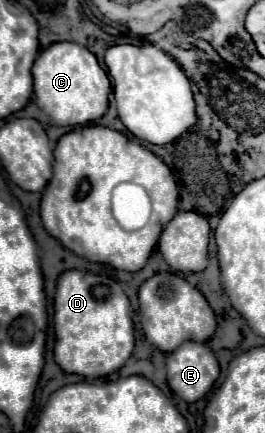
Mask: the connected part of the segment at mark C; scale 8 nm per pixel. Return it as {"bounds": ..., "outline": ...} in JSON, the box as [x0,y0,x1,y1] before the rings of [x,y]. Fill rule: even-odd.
{"bounds":[32,42,112,126],"outline":[[[56,42],[40,52],[32,68],[34,102],[58,126],[88,124],[104,116],[112,85],[96,56],[76,42]]]}

